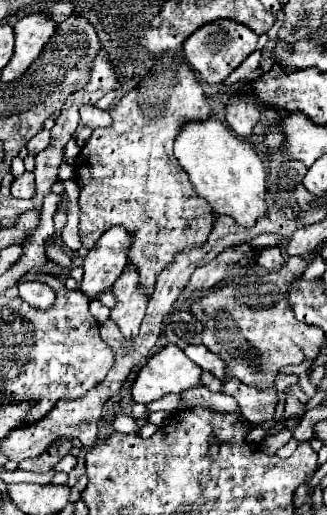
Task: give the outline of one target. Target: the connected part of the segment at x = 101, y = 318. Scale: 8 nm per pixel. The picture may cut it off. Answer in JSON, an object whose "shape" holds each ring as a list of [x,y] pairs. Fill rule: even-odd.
{"shape":[[[92,300],[90,302],[90,314],[98,320],[98,322],[106,322],[110,316],[110,310],[100,302],[100,300]]]}

